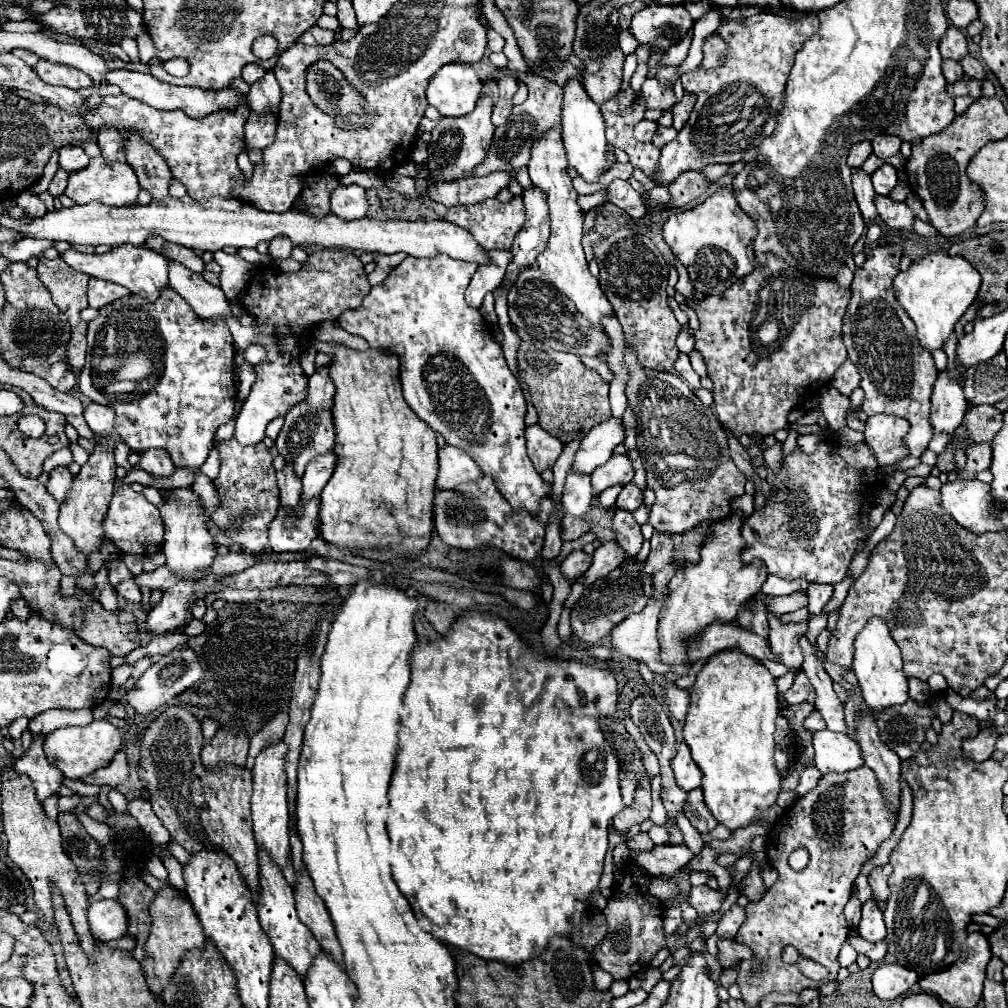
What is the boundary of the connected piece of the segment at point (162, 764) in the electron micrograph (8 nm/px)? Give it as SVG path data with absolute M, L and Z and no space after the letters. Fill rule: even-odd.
M169 706L165 708L147 728L143 740L141 740L141 752L139 752L139 764L137 774L143 782L143 788L151 794L149 800L153 804L153 812L163 822L163 826L169 830L171 840L179 842L187 852L199 852L199 848L205 850L223 850L227 852L239 866L239 872L245 876L247 886L251 888L253 896L257 898L257 878L259 878L259 866L257 866L257 848L251 828L251 772L247 768L235 766L235 764L217 764L215 768L207 768L201 762L201 746L203 746L203 734L201 734L201 722L181 706Z

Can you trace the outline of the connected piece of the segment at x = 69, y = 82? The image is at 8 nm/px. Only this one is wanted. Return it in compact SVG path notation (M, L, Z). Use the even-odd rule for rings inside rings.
M39 60L33 70L37 72L37 76L47 82L47 84L53 84L53 86L67 86L67 88L73 88L73 90L79 90L79 88L89 88L93 82L87 74L79 72L77 68L71 68L71 66L65 66L65 64L55 64L55 62L47 62L47 60Z

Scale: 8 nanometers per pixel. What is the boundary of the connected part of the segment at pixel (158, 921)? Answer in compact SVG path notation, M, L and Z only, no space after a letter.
M173 886L157 892L155 900L149 906L149 914L151 914L151 932L149 932L149 938L145 940L143 972L145 972L149 988L157 994L171 982L171 976L175 968L179 966L179 960L185 956L185 952L193 948L203 948L205 934L197 918L197 912L189 904L187 894Z

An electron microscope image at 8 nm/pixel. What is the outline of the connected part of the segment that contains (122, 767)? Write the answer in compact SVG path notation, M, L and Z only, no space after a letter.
M119 750L119 752L115 754L113 762L111 762L107 768L95 770L91 776L83 778L81 782L85 782L85 784L97 784L97 786L105 786L105 784L107 784L107 786L115 788L117 784L125 782L127 778L129 778L129 764L127 764L127 760L125 760L125 752Z

